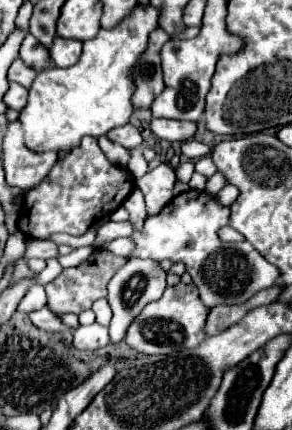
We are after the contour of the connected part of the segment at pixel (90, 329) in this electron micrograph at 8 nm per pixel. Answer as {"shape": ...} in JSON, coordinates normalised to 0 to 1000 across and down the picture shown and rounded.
{"shape":[[[329,749],[308,758],[274,758],[253,772],[253,805],[267,814],[336,814],[336,809],[356,809],[363,800],[377,800],[370,763],[342,758]]]}

